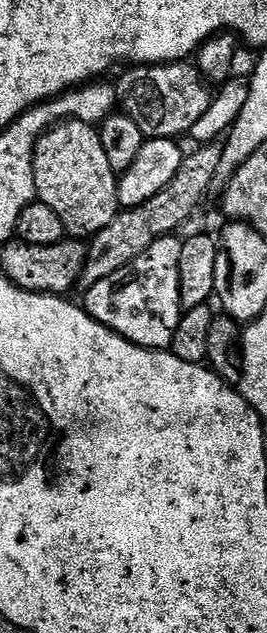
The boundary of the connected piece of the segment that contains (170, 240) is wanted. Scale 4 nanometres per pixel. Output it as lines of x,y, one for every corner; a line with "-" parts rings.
176,234
165,235
151,249
143,249
133,263
128,263
123,269
111,273
111,277
103,277
95,285
91,285
84,292
83,306
87,314
95,321
99,321
116,335
121,335
136,347
150,349
169,349
173,346
175,329
179,329
179,321
183,314
181,298
179,297
179,253
182,240

